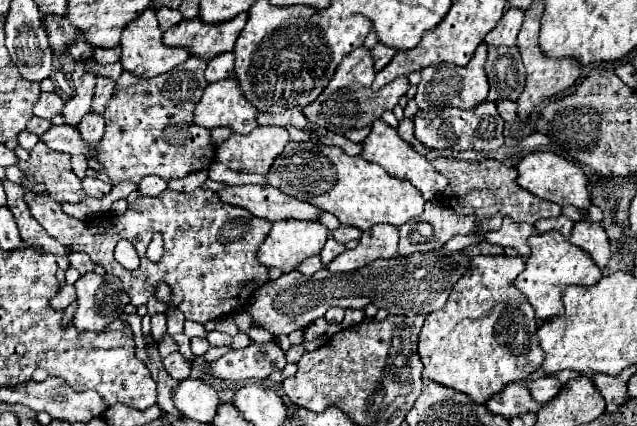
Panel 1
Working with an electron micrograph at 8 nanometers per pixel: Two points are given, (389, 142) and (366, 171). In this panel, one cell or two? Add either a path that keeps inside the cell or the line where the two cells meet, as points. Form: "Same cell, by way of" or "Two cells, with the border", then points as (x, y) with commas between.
Two cells, with the border (360, 155), (368, 162), (379, 164), (389, 175), (396, 176), (397, 179), (409, 180), (409, 182)

